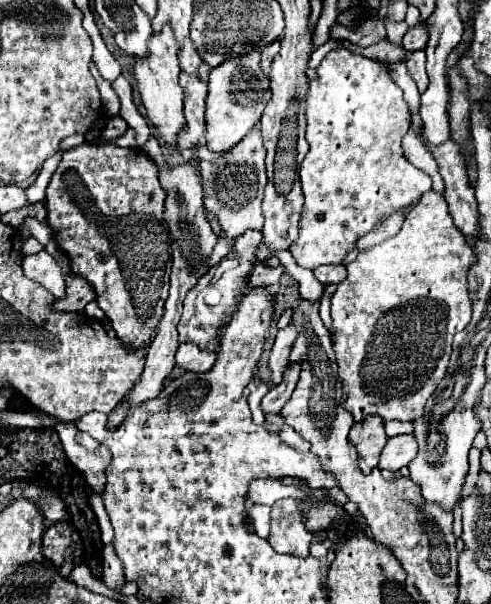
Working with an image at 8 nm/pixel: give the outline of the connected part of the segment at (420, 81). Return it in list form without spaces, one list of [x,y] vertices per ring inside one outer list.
[[[413,52],[409,56],[409,60],[405,62],[407,66],[407,72],[409,76],[415,80],[417,88],[419,88],[419,94],[423,94],[427,90],[427,84],[429,84],[429,78],[427,78],[427,72],[425,72],[425,52]]]

